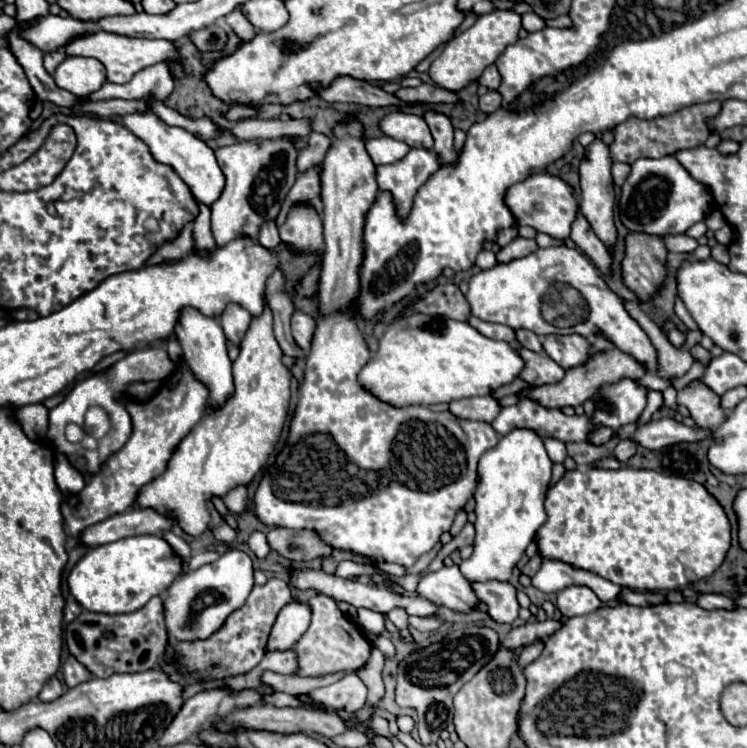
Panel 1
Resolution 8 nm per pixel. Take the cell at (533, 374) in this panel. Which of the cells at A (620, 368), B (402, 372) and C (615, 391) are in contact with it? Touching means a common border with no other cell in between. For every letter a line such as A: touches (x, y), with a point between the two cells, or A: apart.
A: touches (551, 383)
B: touches (522, 362)
C: apart

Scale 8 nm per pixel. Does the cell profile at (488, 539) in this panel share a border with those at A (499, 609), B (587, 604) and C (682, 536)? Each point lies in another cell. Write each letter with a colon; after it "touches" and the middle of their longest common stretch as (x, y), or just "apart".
A: touches (490, 580)
B: apart
C: touches (545, 512)

